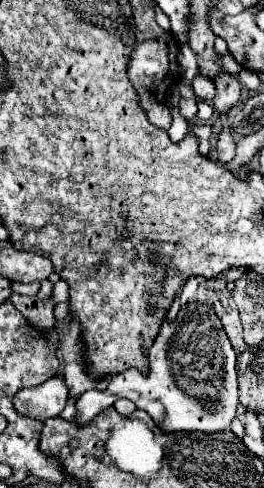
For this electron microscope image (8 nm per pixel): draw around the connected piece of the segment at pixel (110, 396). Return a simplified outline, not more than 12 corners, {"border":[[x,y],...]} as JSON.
{"border":[[185,304],[107,390],[89,424],[127,398],[165,432],[229,430],[235,352],[209,304]]}

